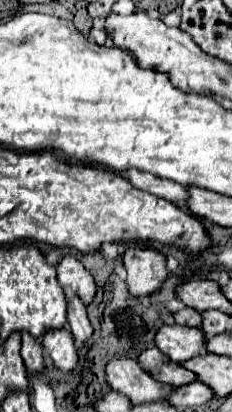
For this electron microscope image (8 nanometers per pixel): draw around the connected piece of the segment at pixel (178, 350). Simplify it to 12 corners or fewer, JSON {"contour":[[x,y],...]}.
{"contour":[[162,326],[156,346],[174,362],[206,354],[200,328]]}

